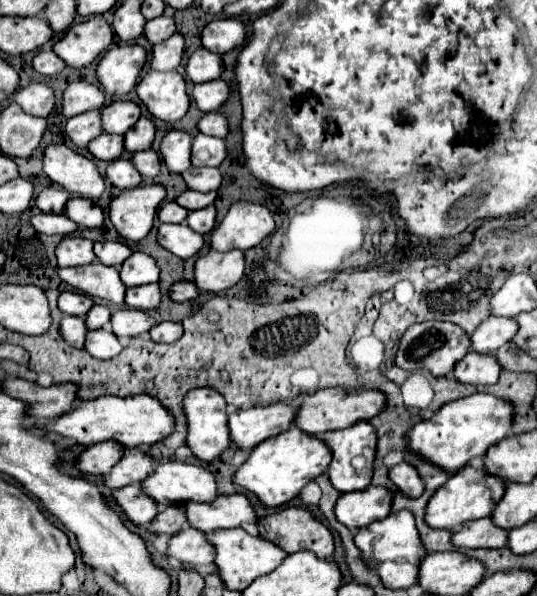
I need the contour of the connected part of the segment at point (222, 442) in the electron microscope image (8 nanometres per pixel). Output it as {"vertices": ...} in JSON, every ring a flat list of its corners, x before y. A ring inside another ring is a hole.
{"vertices":[[195,388,185,394,183,400,185,416,187,416,187,436,185,444,199,460,213,460,217,458,231,442,229,442,229,426,227,426,227,414,225,414,225,400,219,392,213,388]]}

